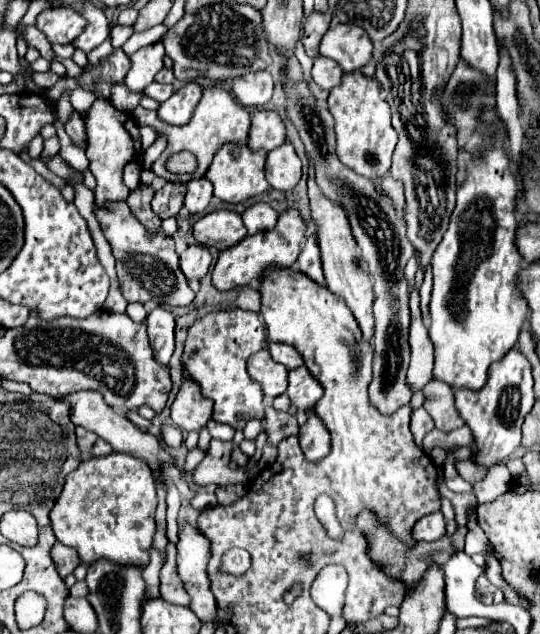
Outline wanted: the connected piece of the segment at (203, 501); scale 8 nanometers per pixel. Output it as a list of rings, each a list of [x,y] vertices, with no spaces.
[[[197,492],[197,496],[191,500],[191,506],[197,508],[197,510],[205,510],[207,506],[215,506],[217,500],[215,500],[215,494],[211,492]]]

